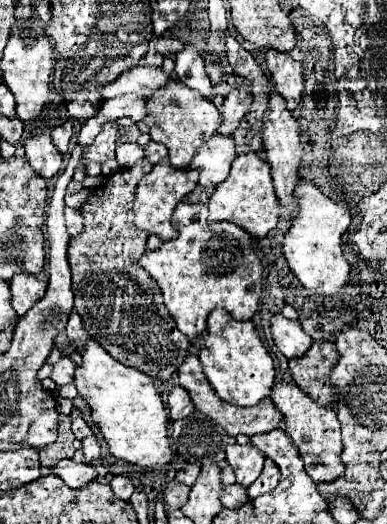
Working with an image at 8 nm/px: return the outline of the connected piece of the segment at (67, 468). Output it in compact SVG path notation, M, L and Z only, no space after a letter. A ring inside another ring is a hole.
M60 459L54 467L50 467L50 473L60 477L72 489L78 489L78 487L86 485L88 481L96 479L96 471L92 465L76 463L72 459Z

